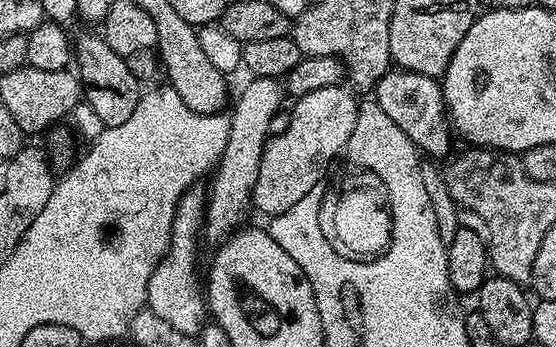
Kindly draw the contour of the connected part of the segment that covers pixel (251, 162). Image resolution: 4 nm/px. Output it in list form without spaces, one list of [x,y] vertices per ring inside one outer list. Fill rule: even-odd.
[[[257,77],[249,82],[241,91],[232,113],[230,112],[228,142],[224,154],[215,166],[216,178],[212,181],[212,190],[209,188],[206,193],[202,233],[203,236],[208,236],[212,243],[219,242],[227,237],[230,231],[235,231],[245,224],[244,216],[252,205],[252,187],[264,154],[264,143],[270,136],[268,128],[272,125],[272,116],[280,109],[280,100],[286,97],[281,82],[275,77]]]

